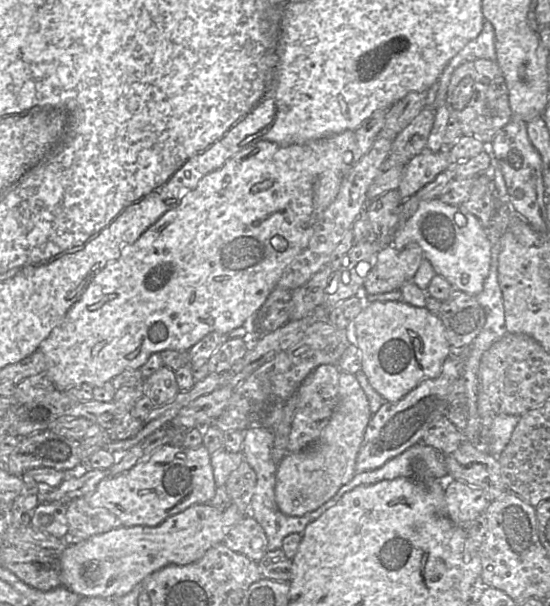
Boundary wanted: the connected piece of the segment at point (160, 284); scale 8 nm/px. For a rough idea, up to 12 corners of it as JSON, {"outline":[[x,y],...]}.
{"outline":[[259,140],[94,276],[56,389],[248,327],[352,168]]}

